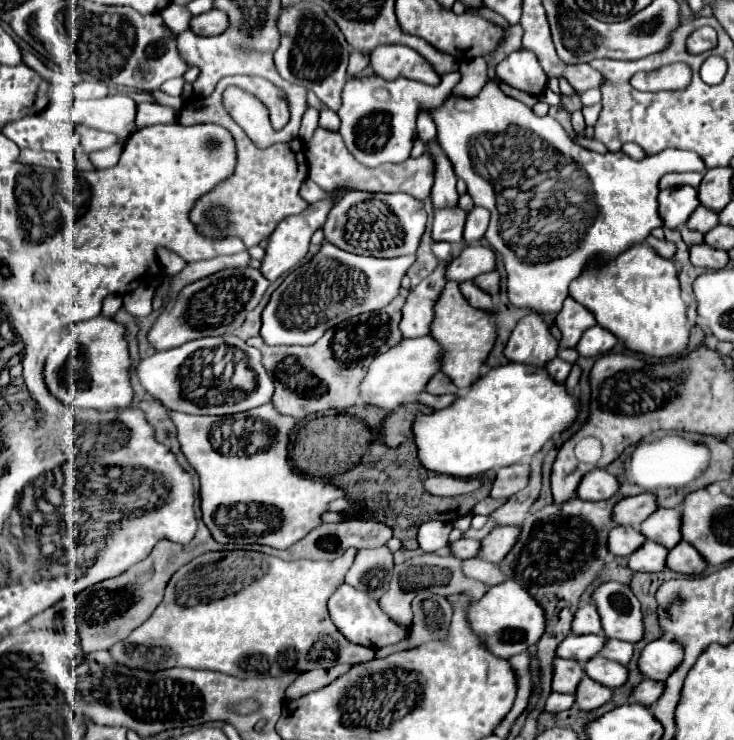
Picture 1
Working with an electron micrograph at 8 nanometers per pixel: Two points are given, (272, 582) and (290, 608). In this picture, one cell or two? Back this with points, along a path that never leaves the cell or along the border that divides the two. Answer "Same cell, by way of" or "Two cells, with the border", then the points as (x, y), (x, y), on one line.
Same cell, by way of (280, 595)

